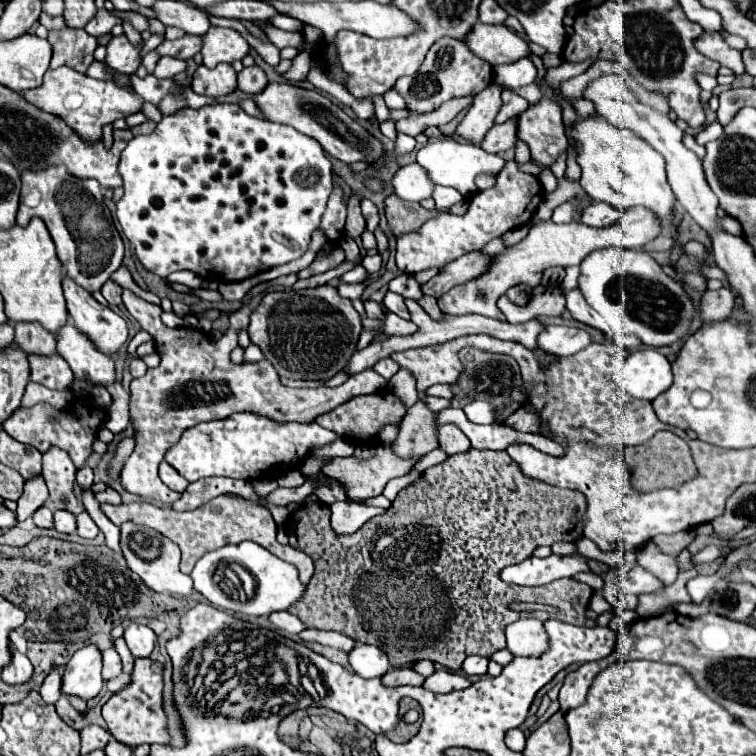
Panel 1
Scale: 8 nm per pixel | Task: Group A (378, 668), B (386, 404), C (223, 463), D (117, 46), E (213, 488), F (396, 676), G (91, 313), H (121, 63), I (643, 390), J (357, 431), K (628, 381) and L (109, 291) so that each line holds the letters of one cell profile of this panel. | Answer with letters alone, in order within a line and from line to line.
A
B J
C
D H
E
F
G
I K
L

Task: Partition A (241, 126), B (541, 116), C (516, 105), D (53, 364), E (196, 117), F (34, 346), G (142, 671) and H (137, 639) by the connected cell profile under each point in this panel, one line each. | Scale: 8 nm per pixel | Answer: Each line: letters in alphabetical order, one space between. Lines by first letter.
A E
B
C
D
F
G
H

